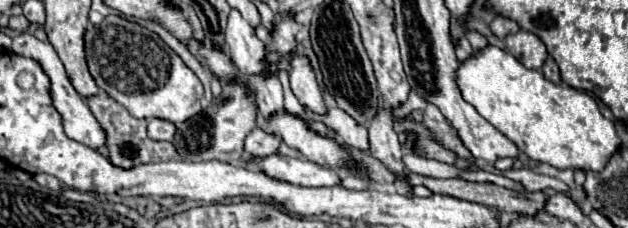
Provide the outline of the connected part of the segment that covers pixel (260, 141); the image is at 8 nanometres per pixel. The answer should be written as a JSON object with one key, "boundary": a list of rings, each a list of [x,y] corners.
{"boundary":[[[259,126],[251,130],[245,138],[245,150],[253,156],[271,156],[277,152],[277,148],[279,148],[279,138],[275,138],[273,134],[265,132]]]}

